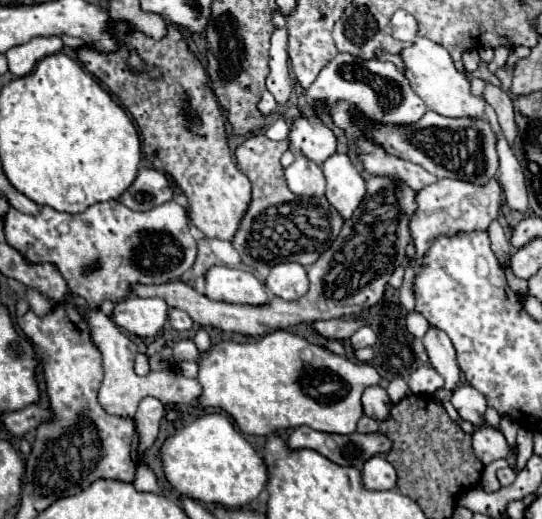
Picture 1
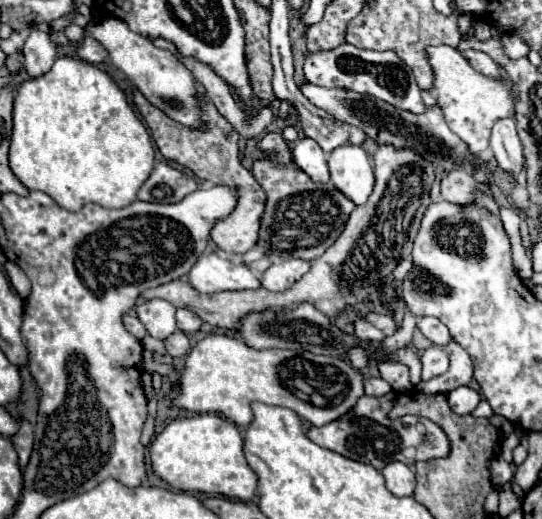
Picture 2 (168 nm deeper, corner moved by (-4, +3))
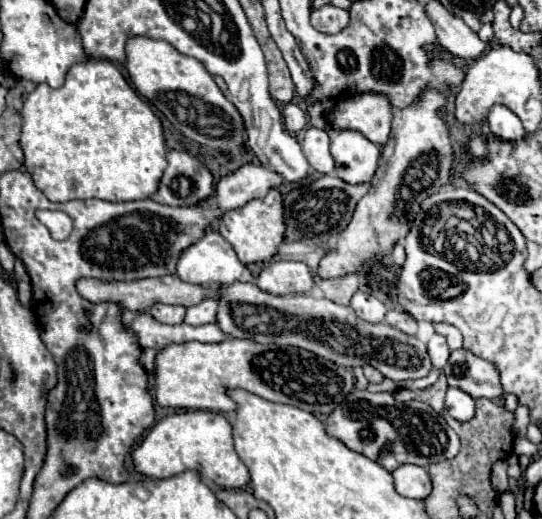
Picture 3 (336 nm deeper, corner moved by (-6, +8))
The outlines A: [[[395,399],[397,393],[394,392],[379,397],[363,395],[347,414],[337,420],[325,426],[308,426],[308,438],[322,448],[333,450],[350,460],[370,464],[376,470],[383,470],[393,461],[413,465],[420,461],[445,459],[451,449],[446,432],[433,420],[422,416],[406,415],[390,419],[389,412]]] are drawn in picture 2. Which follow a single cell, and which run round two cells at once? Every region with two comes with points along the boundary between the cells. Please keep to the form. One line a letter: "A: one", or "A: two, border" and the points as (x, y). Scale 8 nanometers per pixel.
A: one

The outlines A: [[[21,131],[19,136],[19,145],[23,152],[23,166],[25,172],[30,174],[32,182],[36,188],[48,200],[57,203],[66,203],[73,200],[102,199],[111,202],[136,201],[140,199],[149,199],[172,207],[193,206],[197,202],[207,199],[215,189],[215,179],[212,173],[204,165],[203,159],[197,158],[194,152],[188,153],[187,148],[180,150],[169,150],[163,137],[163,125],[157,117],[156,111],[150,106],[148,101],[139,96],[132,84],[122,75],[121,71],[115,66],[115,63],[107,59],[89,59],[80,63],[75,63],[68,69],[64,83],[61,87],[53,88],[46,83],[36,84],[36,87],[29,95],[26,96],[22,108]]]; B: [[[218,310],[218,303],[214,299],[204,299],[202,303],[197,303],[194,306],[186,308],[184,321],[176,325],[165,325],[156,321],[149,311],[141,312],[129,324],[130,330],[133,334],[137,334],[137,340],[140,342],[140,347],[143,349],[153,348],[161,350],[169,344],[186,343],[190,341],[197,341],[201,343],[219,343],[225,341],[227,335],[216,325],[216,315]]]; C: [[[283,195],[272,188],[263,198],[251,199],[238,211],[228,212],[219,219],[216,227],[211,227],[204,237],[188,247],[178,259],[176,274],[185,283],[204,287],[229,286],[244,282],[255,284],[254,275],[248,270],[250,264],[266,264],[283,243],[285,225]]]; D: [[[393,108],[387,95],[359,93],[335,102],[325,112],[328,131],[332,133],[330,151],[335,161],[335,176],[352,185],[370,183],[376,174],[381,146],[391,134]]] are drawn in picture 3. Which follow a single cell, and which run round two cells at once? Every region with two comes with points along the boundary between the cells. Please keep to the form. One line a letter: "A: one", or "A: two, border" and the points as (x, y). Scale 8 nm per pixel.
A: two, border (168, 149), (165, 154), (165, 168), (151, 197)
B: two, border (182, 322), (192, 325), (214, 322)
C: two, border (217, 227), (219, 234), (232, 247), (235, 255), (246, 266)
D: two, border (332, 133), (345, 129), (358, 130), (380, 146)

